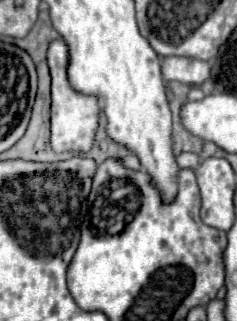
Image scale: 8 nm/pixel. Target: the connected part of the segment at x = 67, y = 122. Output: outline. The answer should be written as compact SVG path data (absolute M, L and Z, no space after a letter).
M54 40L48 48L48 66L52 76L52 150L54 152L88 152L94 144L98 128L98 100L94 96L78 94L66 76L68 68L68 46L64 40Z

